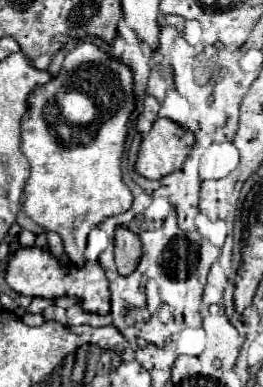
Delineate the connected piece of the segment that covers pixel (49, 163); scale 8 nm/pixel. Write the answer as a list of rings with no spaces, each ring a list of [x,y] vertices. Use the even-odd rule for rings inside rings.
[[[78,43],[64,59],[64,65],[58,73],[58,77],[50,79],[46,85],[40,85],[32,91],[30,99],[28,99],[28,111],[22,119],[22,153],[26,155],[28,163],[30,163],[30,177],[26,181],[26,187],[24,187],[24,201],[22,201],[22,207],[24,207],[24,213],[36,221],[44,231],[56,231],[60,237],[62,237],[62,243],[64,243],[64,251],[66,255],[70,257],[70,263],[74,267],[84,267],[84,249],[86,249],[86,237],[88,233],[106,217],[110,215],[120,215],[124,211],[130,209],[132,205],[132,193],[130,189],[124,185],[122,181],[122,151],[124,151],[124,141],[126,141],[126,129],[128,129],[128,117],[134,109],[134,91],[132,91],[132,71],[122,65],[120,61],[114,61],[110,55],[102,53],[94,43]]]

